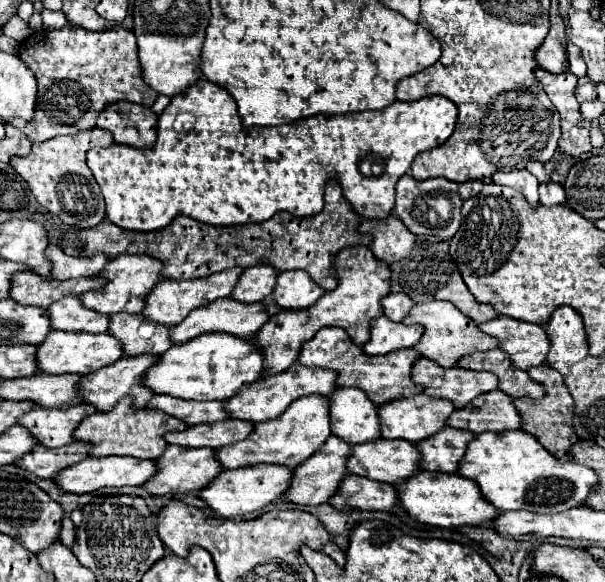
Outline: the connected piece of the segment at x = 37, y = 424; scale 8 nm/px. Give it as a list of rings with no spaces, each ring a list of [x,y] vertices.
[[[82,403],[68,409],[32,409],[20,425],[24,425],[30,433],[38,437],[38,441],[46,447],[62,447],[74,443],[74,429],[82,423],[84,417],[96,413],[94,405]]]

